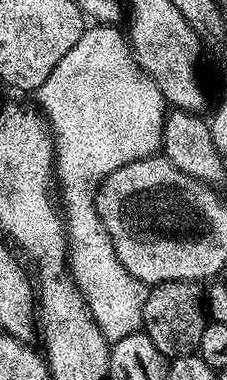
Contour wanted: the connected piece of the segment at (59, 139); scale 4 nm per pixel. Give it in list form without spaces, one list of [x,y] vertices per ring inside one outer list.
[[[94,24],[83,29],[80,40],[68,48],[68,53],[52,68],[48,80],[40,84],[36,91],[37,105],[44,115],[51,134],[54,135],[54,172],[56,186],[60,191],[60,209],[66,223],[66,236],[68,239],[68,273],[77,284],[78,290],[92,312],[100,332],[104,332],[107,342],[113,344],[124,340],[130,334],[130,326],[135,326],[137,331],[142,330],[142,317],[144,316],[144,303],[142,298],[148,300],[148,291],[142,294],[142,289],[147,287],[136,276],[129,274],[128,268],[118,270],[117,262],[102,262],[106,254],[102,250],[109,250],[106,246],[108,234],[101,235],[103,227],[100,216],[96,212],[96,192],[102,181],[116,168],[128,164],[132,160],[149,158],[157,155],[162,148],[162,125],[168,113],[168,103],[162,97],[160,88],[144,72],[137,59],[134,58],[134,49],[130,47],[130,39],[125,33],[118,31],[114,24]]]

